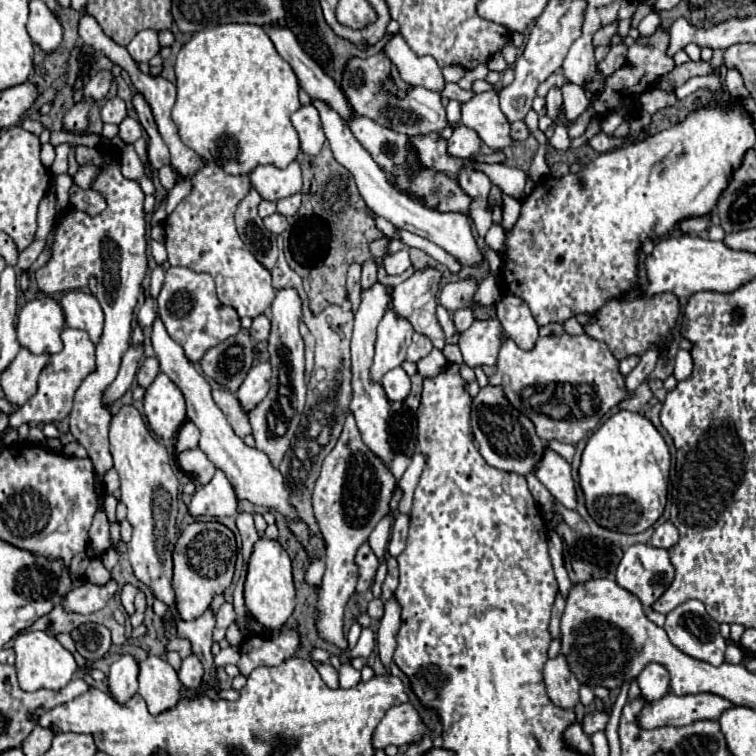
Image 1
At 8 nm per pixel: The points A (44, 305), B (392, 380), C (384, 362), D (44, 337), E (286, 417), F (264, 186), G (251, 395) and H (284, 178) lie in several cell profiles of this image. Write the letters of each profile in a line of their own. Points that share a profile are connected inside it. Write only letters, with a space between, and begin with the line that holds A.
A D
B
C
E
F H
G

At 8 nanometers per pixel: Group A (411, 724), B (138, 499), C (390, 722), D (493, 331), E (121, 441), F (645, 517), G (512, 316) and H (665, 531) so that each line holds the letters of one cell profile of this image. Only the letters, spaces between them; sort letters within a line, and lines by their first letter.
A C
B E
D
F
G
H

